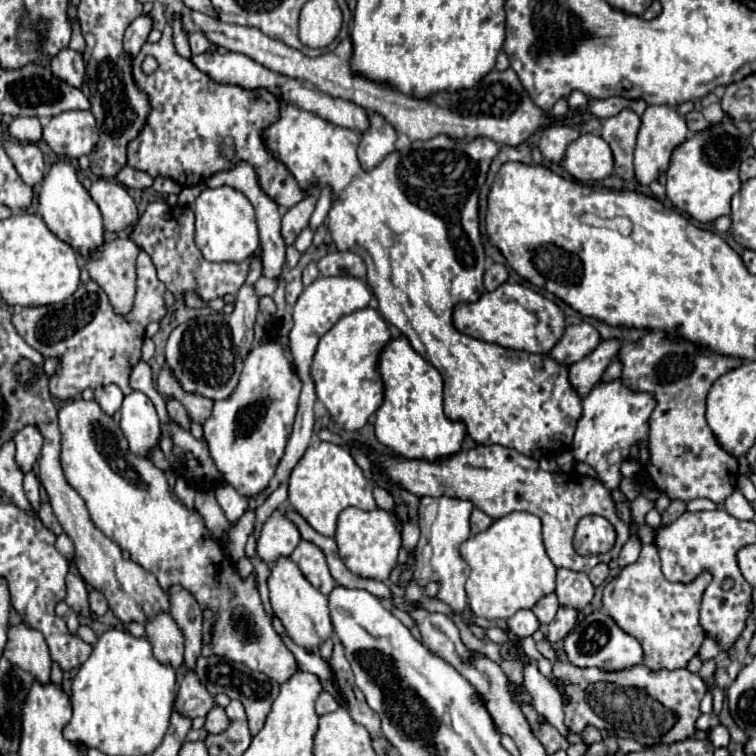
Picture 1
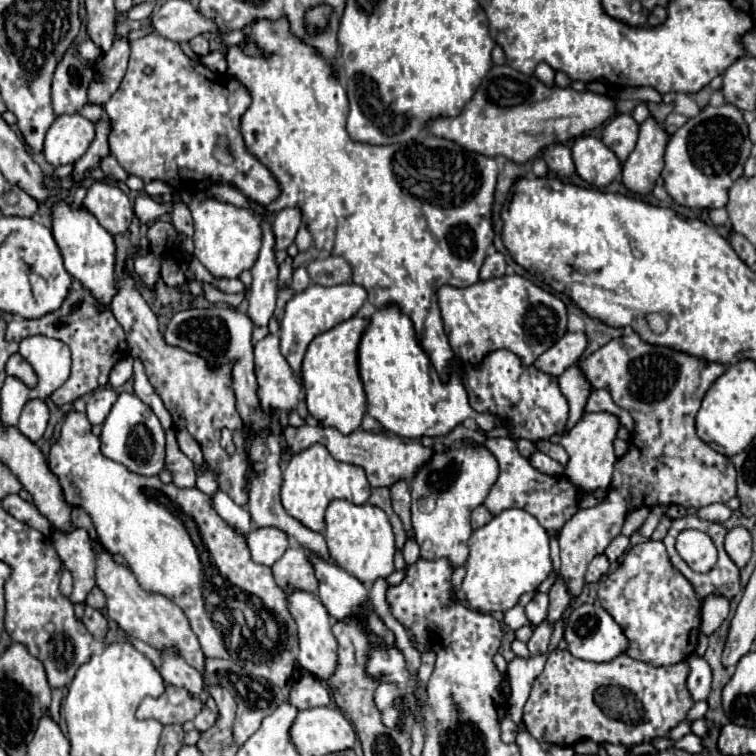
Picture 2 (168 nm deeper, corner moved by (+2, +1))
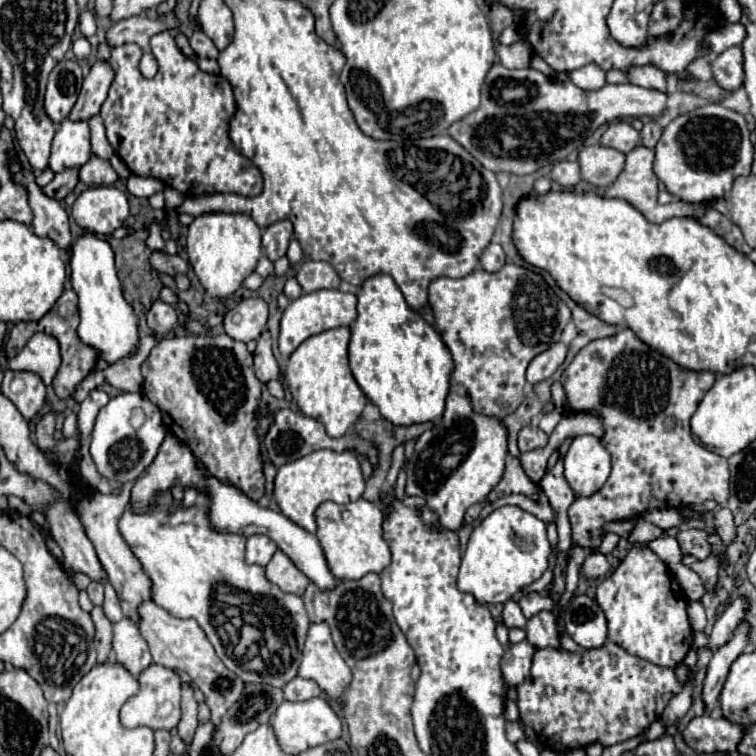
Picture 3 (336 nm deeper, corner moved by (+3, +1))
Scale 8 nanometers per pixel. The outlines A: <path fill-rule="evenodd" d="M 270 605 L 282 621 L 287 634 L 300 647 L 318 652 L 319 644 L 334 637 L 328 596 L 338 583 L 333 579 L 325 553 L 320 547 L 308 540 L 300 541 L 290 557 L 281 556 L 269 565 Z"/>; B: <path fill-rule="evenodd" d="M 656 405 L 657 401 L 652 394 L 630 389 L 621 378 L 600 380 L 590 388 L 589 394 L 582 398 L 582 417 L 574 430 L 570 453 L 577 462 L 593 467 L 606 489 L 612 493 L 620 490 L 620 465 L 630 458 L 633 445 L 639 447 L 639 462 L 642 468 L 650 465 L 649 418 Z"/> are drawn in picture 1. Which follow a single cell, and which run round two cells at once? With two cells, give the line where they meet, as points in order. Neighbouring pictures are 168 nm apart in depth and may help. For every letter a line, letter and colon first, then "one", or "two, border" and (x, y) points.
A: two, border (290, 557), (300, 572), (322, 594), (327, 596)
B: one

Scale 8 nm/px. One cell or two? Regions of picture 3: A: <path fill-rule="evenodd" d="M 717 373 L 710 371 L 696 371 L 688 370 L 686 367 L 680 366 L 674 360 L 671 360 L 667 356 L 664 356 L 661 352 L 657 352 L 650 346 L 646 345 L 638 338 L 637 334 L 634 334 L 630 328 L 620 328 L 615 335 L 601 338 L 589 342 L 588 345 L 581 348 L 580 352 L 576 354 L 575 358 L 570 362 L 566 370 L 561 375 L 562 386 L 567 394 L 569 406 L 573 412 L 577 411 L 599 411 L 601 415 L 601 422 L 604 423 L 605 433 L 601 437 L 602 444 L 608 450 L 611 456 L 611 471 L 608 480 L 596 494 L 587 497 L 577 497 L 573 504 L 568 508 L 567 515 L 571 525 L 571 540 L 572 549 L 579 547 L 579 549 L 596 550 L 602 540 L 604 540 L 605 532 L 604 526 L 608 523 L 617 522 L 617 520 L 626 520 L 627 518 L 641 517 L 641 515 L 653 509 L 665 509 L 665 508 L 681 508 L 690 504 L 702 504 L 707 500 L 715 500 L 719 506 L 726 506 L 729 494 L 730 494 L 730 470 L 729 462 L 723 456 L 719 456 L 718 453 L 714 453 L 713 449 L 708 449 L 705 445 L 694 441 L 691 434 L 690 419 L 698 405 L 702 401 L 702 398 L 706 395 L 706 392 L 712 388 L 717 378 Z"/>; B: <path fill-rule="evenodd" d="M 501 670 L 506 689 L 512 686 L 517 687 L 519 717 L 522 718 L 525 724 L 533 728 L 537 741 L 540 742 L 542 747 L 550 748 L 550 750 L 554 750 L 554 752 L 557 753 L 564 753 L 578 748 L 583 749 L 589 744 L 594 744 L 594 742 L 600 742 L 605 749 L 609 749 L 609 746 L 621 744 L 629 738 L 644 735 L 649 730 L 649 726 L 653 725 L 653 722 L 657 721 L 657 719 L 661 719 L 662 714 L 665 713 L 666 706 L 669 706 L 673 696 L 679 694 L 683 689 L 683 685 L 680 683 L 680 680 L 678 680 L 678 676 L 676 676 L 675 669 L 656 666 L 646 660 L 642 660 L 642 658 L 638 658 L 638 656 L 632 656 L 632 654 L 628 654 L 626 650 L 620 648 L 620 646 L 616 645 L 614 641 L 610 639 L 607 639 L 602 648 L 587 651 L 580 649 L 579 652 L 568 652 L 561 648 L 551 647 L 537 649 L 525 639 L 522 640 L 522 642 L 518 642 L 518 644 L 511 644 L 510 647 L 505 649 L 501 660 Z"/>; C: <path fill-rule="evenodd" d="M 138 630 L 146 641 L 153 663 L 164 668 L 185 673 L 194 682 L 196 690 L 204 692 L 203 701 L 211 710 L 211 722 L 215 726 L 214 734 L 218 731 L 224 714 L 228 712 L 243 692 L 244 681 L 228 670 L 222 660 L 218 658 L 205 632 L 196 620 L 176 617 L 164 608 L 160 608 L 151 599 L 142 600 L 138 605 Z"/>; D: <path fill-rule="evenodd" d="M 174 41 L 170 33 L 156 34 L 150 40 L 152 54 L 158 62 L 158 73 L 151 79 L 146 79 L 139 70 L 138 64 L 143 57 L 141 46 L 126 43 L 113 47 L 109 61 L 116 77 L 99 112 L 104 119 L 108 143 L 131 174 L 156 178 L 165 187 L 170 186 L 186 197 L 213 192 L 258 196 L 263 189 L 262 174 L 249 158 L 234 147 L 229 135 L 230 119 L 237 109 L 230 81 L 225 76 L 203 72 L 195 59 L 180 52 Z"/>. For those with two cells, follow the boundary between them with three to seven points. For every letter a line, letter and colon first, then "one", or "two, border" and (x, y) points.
A: one
B: two, border (537, 649), (531, 658), (529, 671), (517, 686)
C: one
D: one

